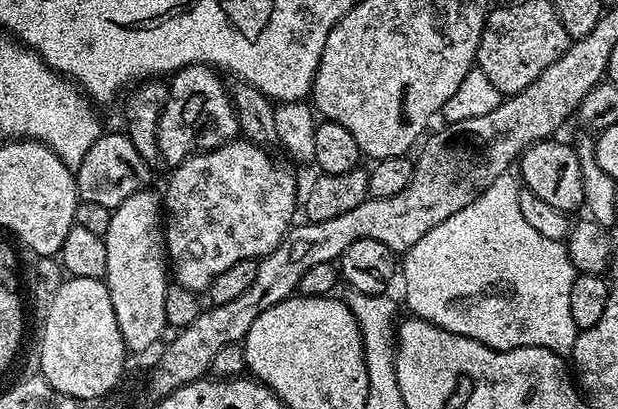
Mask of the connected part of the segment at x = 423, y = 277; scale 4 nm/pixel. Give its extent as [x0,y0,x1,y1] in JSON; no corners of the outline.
[399,172,579,356]

